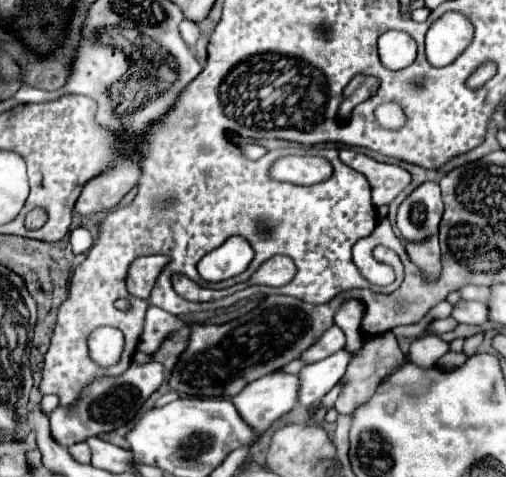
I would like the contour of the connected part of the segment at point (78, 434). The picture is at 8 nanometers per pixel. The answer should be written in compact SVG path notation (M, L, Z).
M152 361L148 365L132 363L132 367L116 379L112 379L112 377L96 379L92 385L88 385L84 389L84 393L80 395L80 399L74 405L56 407L50 413L52 439L56 443L60 443L62 447L70 447L74 443L86 441L88 437L94 437L100 433L110 433L110 431L126 425L128 421L134 419L134 415L144 405L144 401L154 391L160 389L162 381L164 381L164 365L158 361Z

